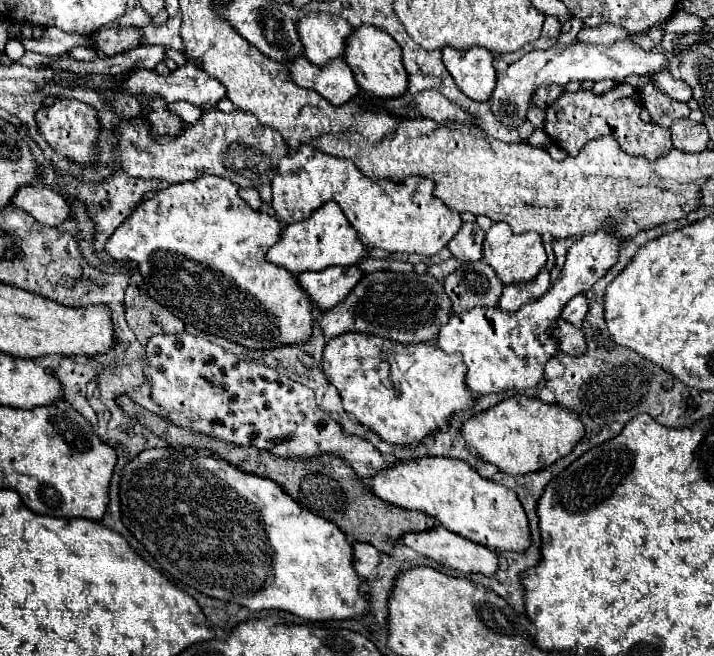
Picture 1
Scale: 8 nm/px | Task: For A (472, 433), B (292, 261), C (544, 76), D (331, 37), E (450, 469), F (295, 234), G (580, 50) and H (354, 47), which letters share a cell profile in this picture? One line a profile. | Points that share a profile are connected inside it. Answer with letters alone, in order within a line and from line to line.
A
B F
C G
D
E
H

